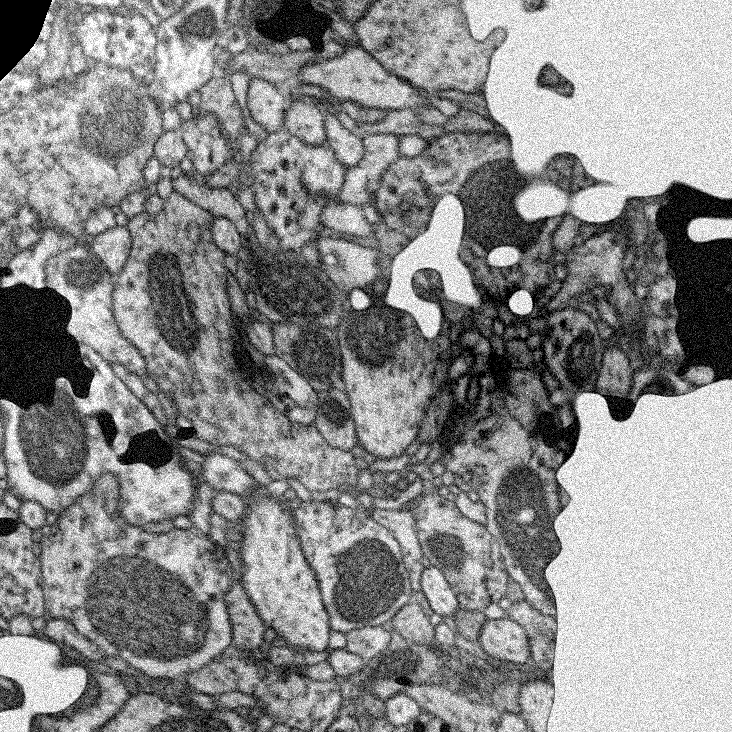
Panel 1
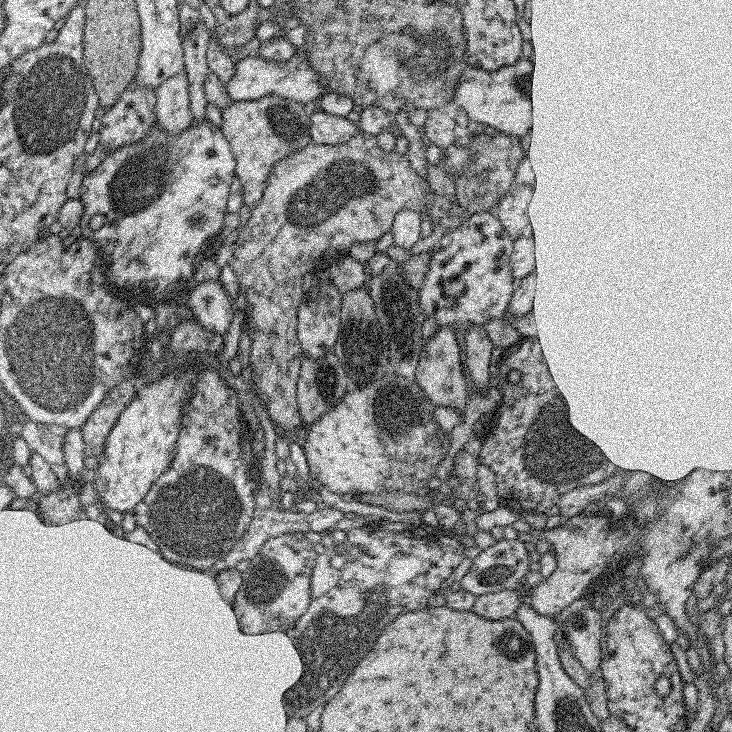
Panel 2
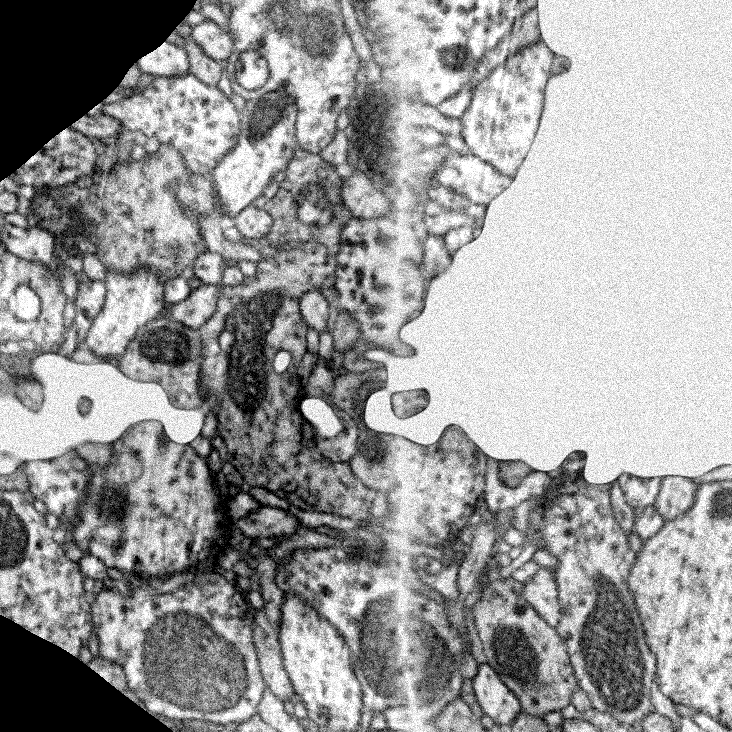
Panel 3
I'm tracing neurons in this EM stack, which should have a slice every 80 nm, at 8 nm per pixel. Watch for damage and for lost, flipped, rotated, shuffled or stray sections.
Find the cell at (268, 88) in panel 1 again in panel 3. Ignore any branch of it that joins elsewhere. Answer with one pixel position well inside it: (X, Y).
(362, 197)

